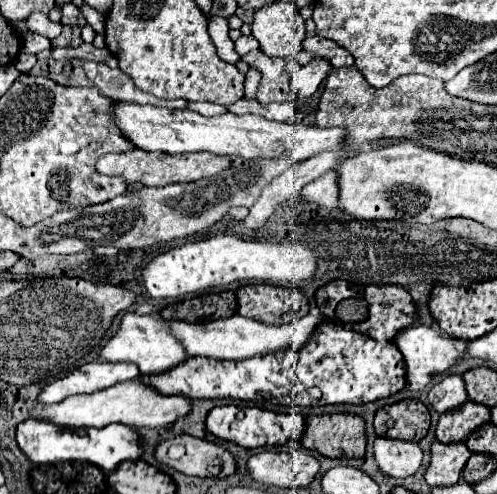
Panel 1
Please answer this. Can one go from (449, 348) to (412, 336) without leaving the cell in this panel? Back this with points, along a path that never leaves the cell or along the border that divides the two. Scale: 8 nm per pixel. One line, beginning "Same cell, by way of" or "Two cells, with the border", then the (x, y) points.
Same cell, by way of (430, 343)

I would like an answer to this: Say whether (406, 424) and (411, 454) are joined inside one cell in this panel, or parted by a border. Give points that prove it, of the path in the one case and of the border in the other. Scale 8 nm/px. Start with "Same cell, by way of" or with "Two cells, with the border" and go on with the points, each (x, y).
Two cells, with the border (378, 437), (400, 439), (406, 442), (418, 442)

